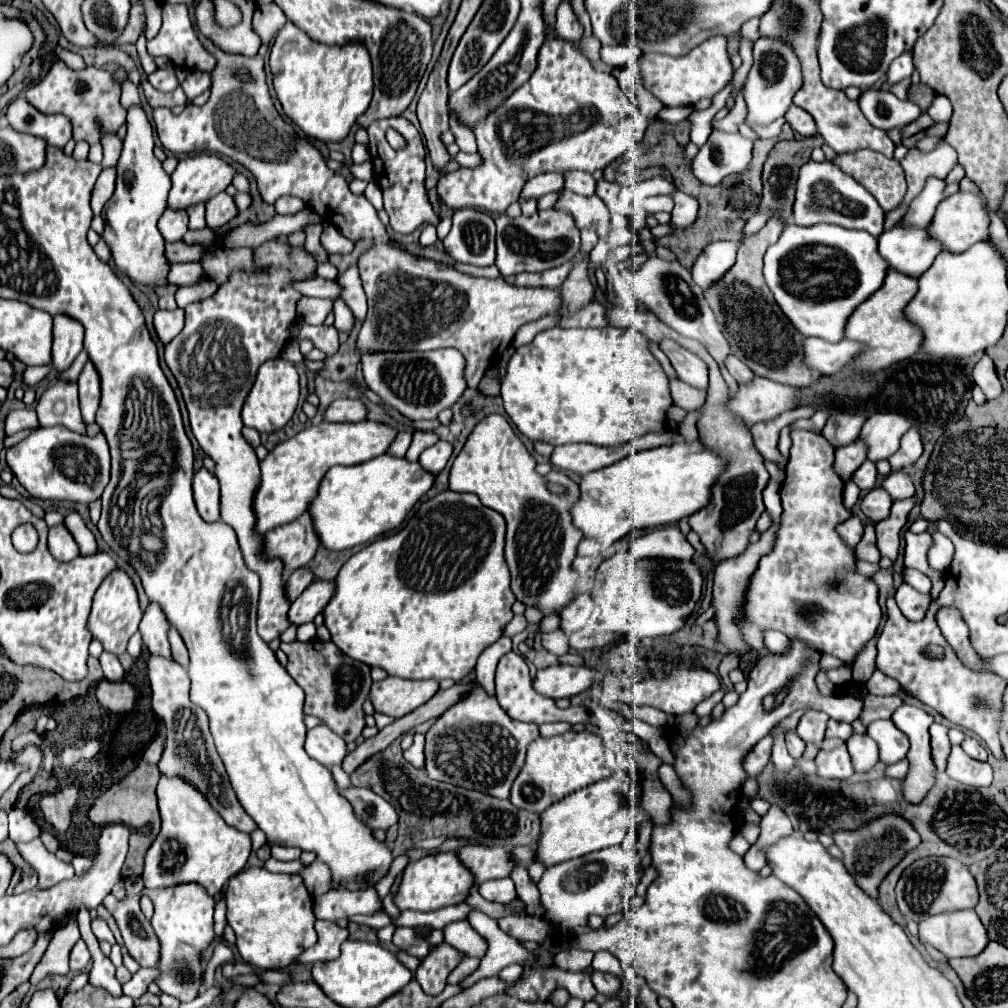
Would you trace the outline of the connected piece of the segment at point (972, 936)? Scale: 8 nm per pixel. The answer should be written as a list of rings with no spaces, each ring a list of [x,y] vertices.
[[[956,910],[956,912],[942,912],[936,916],[930,916],[928,920],[922,920],[920,940],[932,944],[948,958],[962,958],[962,956],[978,956],[988,944],[988,932],[974,910]]]

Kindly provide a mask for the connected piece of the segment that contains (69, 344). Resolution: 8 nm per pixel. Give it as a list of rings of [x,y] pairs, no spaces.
[[[58,314],[54,318],[54,346],[52,346],[52,364],[58,372],[68,370],[74,358],[82,352],[84,328],[76,320]]]

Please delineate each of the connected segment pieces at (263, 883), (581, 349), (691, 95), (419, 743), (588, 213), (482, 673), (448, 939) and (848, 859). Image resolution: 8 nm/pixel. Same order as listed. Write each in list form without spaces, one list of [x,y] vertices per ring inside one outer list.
[[[248,868],[242,870],[238,876],[234,876],[228,882],[226,890],[226,918],[230,928],[236,934],[236,948],[242,956],[242,960],[258,970],[276,970],[286,968],[296,962],[296,958],[310,946],[316,944],[316,930],[314,922],[316,916],[312,912],[312,896],[308,894],[302,876],[300,874],[272,874],[264,868]]]
[[[550,328],[550,330],[542,330],[536,334],[536,338],[526,344],[516,348],[514,356],[508,360],[506,366],[506,374],[502,378],[502,400],[504,400],[504,410],[506,414],[512,418],[512,422],[516,424],[516,428],[530,440],[530,442],[546,442],[552,446],[562,446],[568,442],[590,442],[590,444],[598,444],[598,446],[618,446],[618,444],[626,444],[646,432],[662,432],[666,430],[666,410],[672,406],[672,396],[670,396],[670,388],[668,388],[668,376],[664,374],[660,362],[650,354],[648,350],[648,338],[638,334],[632,328]]]
[[[712,36],[686,56],[666,56],[666,54],[642,54],[640,72],[644,86],[664,104],[664,106],[694,106],[702,98],[714,98],[732,80],[734,68],[728,58],[726,38]]]
[[[424,734],[414,736],[414,744],[404,750],[404,758],[418,770],[424,770]]]
[[[562,190],[562,198],[556,208],[566,208],[578,224],[578,228],[594,228],[598,238],[606,238],[610,234],[610,214],[604,202],[598,196],[578,196],[574,192]]]
[[[502,636],[494,644],[490,644],[477,660],[475,666],[476,679],[482,684],[482,688],[486,688],[486,692],[490,696],[496,696],[494,682],[496,664],[504,654],[510,652],[510,648],[512,648],[512,640],[508,636]]]
[[[464,920],[460,924],[450,924],[450,928],[444,928],[444,942],[456,948],[464,956],[482,958],[488,950],[486,940]]]
[[[882,816],[882,820],[872,820],[866,828],[858,828],[854,832],[834,832],[834,842],[844,852],[846,870],[854,876],[856,884],[874,898],[886,872],[890,872],[890,868],[894,868],[894,864],[898,864],[906,852],[920,844],[914,828],[910,828],[910,824],[898,816]]]

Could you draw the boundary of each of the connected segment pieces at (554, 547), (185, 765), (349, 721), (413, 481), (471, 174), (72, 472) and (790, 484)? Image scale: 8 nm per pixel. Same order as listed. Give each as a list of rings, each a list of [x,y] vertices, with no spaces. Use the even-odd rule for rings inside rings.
[[[500,414],[486,416],[480,424],[476,424],[474,432],[468,436],[460,456],[456,456],[452,470],[450,470],[450,490],[454,492],[472,492],[480,498],[480,502],[496,512],[500,512],[506,518],[508,532],[506,532],[506,562],[512,574],[512,592],[516,600],[520,600],[524,606],[536,606],[542,614],[552,614],[564,606],[568,606],[576,596],[576,578],[578,572],[572,568],[572,560],[576,558],[578,542],[582,540],[582,532],[572,524],[570,508],[580,498],[580,488],[576,482],[572,482],[564,472],[552,470],[546,478],[540,476],[534,470],[536,462],[532,454],[526,450],[526,446],[520,442],[520,438],[514,434],[508,420]],[[556,480],[556,484],[562,484],[568,488],[566,496],[554,496],[548,492],[544,482]]]
[[[150,656],[148,658],[148,680],[152,688],[152,710],[166,726],[168,744],[166,750],[158,762],[158,768],[164,776],[178,776],[186,782],[190,782],[198,792],[206,796],[210,806],[224,818],[224,822],[240,832],[254,832],[258,826],[256,822],[246,814],[242,804],[238,802],[226,768],[214,748],[212,734],[208,730],[208,716],[202,708],[198,708],[190,700],[190,678],[188,670],[176,662],[162,660],[162,656]]]
[[[316,638],[308,642],[280,644],[280,648],[288,656],[288,674],[306,692],[304,714],[322,718],[340,738],[344,738],[346,742],[354,742],[366,726],[362,704],[368,698],[372,686],[370,666],[352,660],[350,656],[340,652],[334,642],[320,642]]]
[[[390,454],[376,456],[356,466],[330,468],[318,490],[318,500],[310,504],[310,514],[314,516],[314,528],[318,530],[322,546],[328,550],[344,550],[398,528],[412,506],[432,488],[434,480],[436,476],[418,462]]]
[[[550,38],[538,52],[538,66],[530,80],[510,94],[496,110],[486,114],[476,126],[476,144],[482,164],[476,168],[458,168],[438,180],[438,196],[454,210],[482,208],[492,214],[504,214],[506,208],[520,200],[526,180],[544,172],[570,172],[570,170],[604,170],[612,160],[622,156],[638,140],[644,138],[648,120],[640,114],[634,100],[624,94],[612,74],[596,72],[586,56],[582,56],[570,42]]]
[[[66,426],[38,428],[6,452],[6,462],[18,482],[36,498],[74,500],[90,504],[100,498],[110,480],[110,450],[104,436],[78,436]]]
[[[792,430],[792,448],[790,460],[786,464],[786,480],[782,484],[782,518],[776,532],[774,546],[770,554],[764,554],[758,562],[756,572],[750,576],[750,584],[746,588],[746,604],[742,606],[742,634],[750,648],[764,650],[762,632],[772,628],[784,632],[788,638],[800,638],[810,646],[820,648],[820,652],[828,652],[838,656],[844,662],[852,662],[862,646],[874,636],[878,630],[882,610],[878,606],[878,588],[874,580],[866,576],[858,576],[854,572],[854,550],[844,544],[844,540],[836,534],[836,524],[848,520],[852,512],[842,504],[842,488],[844,482],[832,468],[834,464],[834,446],[822,436],[806,430]],[[838,580],[836,588],[830,588],[830,582]]]

